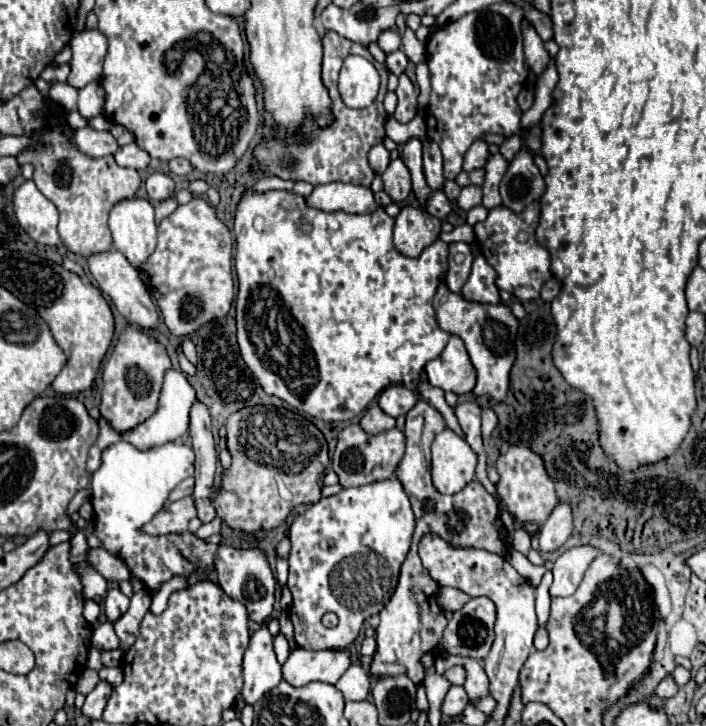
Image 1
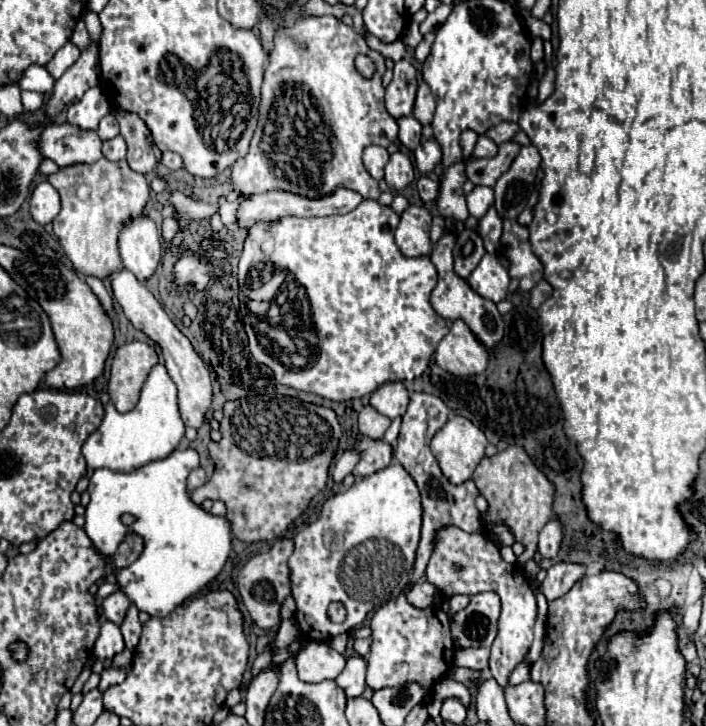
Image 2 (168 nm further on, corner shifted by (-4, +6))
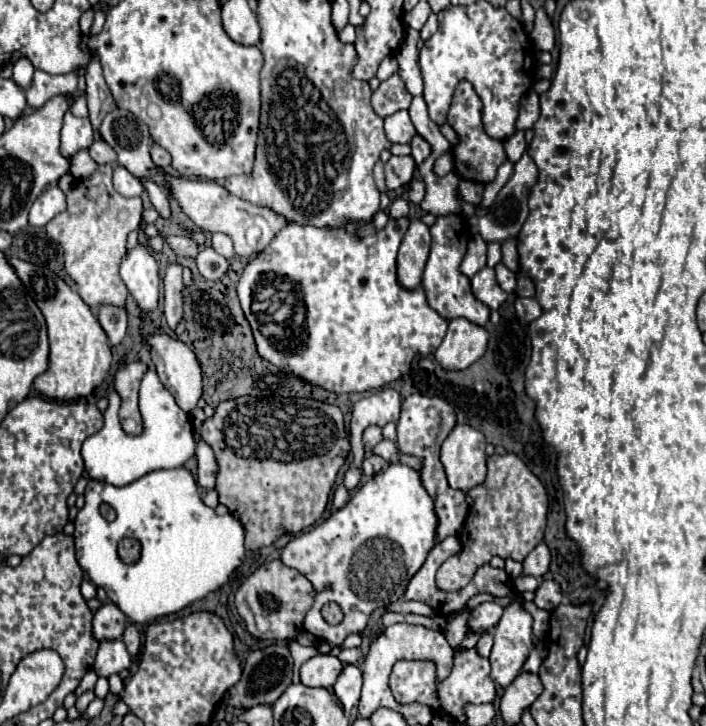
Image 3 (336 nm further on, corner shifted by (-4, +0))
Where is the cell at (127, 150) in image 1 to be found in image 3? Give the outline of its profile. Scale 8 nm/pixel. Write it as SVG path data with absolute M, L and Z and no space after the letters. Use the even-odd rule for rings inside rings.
M95 140L91 146L89 146L89 154L91 158L97 162L97 164L115 164L117 162L117 154L115 150L103 142L103 140Z

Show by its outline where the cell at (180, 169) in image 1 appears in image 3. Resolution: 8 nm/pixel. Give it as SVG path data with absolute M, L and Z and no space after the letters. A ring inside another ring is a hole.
M153 144L153 146L151 146L151 158L153 158L155 166L159 166L159 168L163 168L163 170L171 166L171 156L169 156L169 152L167 152L165 148L161 148L159 144Z

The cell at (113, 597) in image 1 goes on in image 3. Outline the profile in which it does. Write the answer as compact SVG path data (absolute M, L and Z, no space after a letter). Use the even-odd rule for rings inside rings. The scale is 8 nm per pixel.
M111 602L103 604L93 618L93 636L95 640L117 640L123 636L127 616Z

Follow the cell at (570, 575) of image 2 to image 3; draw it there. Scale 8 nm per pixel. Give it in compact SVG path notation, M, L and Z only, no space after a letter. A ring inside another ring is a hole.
M545 580L537 590L535 590L535 598L533 598L535 606L541 610L555 610L561 602L561 592L559 592L559 584L553 580Z

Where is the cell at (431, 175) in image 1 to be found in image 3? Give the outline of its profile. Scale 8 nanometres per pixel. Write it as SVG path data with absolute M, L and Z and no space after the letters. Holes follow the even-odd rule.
M419 134L413 136L413 140L409 142L409 146L411 146L411 156L415 158L417 164L421 164L429 156L429 152L431 152L431 146Z

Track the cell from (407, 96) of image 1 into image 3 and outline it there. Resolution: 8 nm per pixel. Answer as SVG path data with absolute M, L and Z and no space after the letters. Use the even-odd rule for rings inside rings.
M393 74L391 78L383 80L379 84L379 88L373 92L371 106L373 106L375 114L385 118L385 116L391 116L399 110L407 110L411 104L411 98L413 96L405 90L405 84L399 78L399 74Z

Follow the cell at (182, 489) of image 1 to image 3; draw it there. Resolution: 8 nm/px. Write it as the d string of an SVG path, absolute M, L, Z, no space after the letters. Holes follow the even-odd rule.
M199 438L197 440L197 462L199 462L199 472L197 472L197 484L201 488L213 488L217 480L217 460L211 450L211 446Z

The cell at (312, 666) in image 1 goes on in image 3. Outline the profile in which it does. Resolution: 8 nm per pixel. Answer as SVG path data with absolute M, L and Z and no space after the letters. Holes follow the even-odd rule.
M317 654L301 666L301 682L305 686L331 688L337 680L341 668L343 668L343 664L339 662L339 658L329 656L329 654Z

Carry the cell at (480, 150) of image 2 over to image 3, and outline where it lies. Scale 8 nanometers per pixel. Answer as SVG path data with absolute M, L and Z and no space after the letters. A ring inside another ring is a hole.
M461 80L457 84L457 88L455 88L451 110L447 114L447 122L457 132L457 138L459 138L459 142L453 144L453 164L455 164L453 172L461 180L487 184L487 182L495 180L497 168L507 160L507 154L503 150L503 142L501 140L495 140L495 138L485 134L483 124L481 124L481 108L483 108L483 104L481 104L477 92L473 90L473 86L467 80Z

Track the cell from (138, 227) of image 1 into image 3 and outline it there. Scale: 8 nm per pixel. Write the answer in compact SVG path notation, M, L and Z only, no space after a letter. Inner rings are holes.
M135 246L121 262L121 280L143 312L153 312L159 304L159 268L145 246Z

